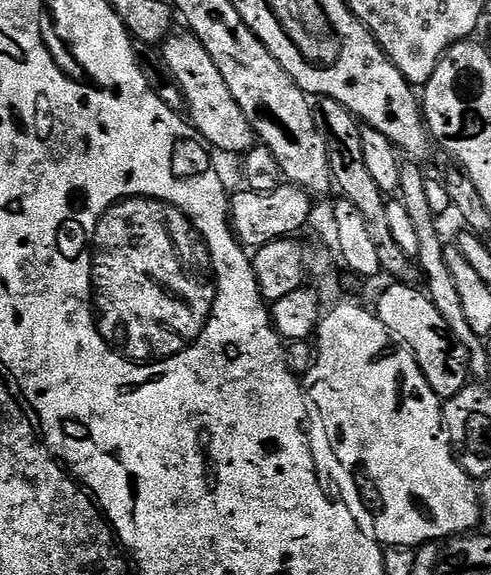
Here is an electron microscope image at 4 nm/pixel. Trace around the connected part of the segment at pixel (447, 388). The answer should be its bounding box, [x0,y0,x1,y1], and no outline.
[375,280,470,400]

